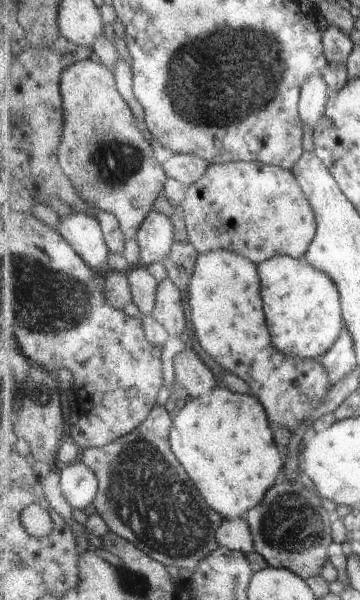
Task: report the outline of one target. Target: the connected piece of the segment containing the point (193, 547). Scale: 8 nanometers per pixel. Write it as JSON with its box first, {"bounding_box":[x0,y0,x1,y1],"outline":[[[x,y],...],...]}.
{"bounding_box":[82,405,225,573],"outline":[[[156,405],[150,418],[142,426],[104,448],[88,447],[83,452],[82,461],[88,468],[92,468],[99,478],[98,498],[94,500],[94,505],[104,521],[110,524],[110,528],[158,562],[166,566],[176,566],[178,569],[187,568],[193,573],[200,566],[200,562],[204,562],[212,552],[221,547],[219,530],[225,518],[212,508],[212,505],[208,506],[206,498],[172,452],[171,432],[175,427],[174,417],[175,414],[168,412],[164,405]]]}

